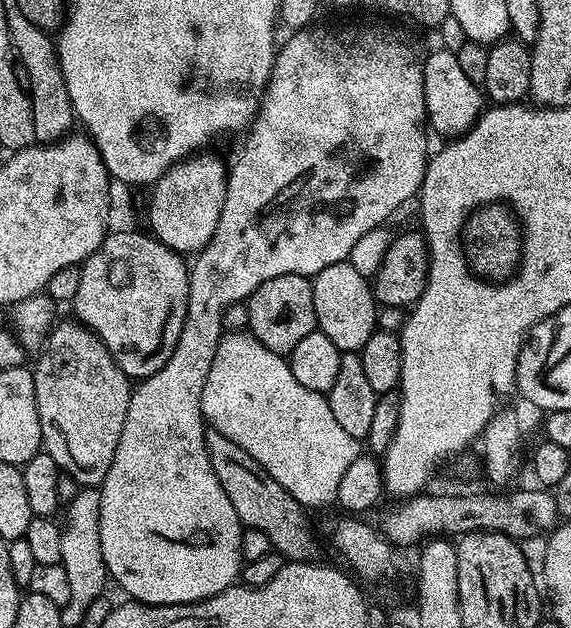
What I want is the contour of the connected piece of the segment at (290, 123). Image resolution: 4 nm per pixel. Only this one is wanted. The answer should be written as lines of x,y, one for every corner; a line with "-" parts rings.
319,28
316,32
312,30
299,30
291,36
287,41
282,41
281,47
275,54
275,65
271,71
271,81
267,83
267,94
263,98
262,104
259,106
259,113
255,116
254,121
249,129
247,135
247,142
243,149
239,152
239,157
235,160
235,165
230,165
227,173
227,193
225,194
225,206
221,206
221,222
217,222
217,230
213,230
213,238
205,245
202,250
194,257
193,263
189,268
189,275
191,281
189,282
189,302
187,303
187,313
185,314
185,322
181,330
181,338
177,342
177,346
173,350
173,354
169,358
169,362
165,362
165,366
161,366
161,370
157,370
157,374
146,376
141,381
134,385
131,397
129,398
129,414
125,414
125,426
121,430
121,442
117,442
117,454
113,454
113,462
109,466
109,474
105,474
102,485
99,488
101,494
101,518
99,525
101,526
101,554
105,558
105,566
107,567
108,577
112,581
115,580
128,592
132,601
140,604
195,604
199,600
204,600
210,596
216,596
225,591
225,589
232,587
240,579
241,569
245,563
242,554
242,536
244,532
244,525
240,524
237,518
237,510
233,510
233,502
229,502
229,497
225,495
225,490
221,490
221,482
217,478
217,474
213,474
213,466
209,462
209,454
205,446
205,421
203,418
203,391
205,390
205,382
209,378
209,366
213,366
213,354
217,354
217,346
221,342
221,338
225,335
223,327
223,315
225,310
229,310
229,306
246,301
247,297
253,294
253,290
257,290
257,286
261,286
265,282
269,282
269,278
277,278
285,274
297,274
298,276
305,276
314,278
321,270
325,270
325,266
333,266
337,262
347,260
351,255
353,246
357,246
357,242
361,242
361,238
365,238
365,234
369,234
369,230
386,225
387,219
402,206
406,200
414,201
419,194
419,188
423,185
423,175
427,169
427,162
429,159
429,151
427,152
427,136
429,137
427,124
427,107
425,106
425,90
423,89
423,61
424,57
419,56
419,52
402,36
399,32
394,32
391,28
359,28
356,32
326,32
325,29

